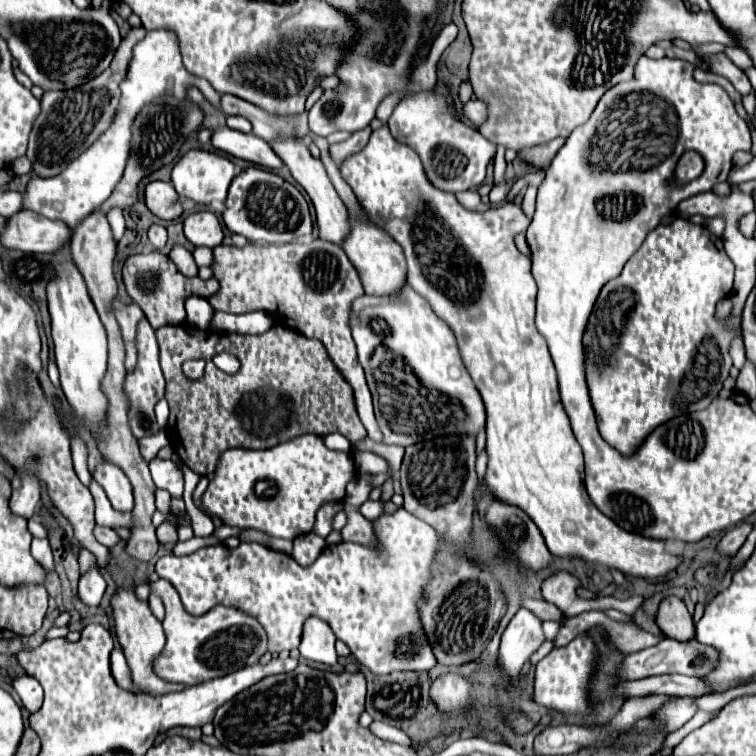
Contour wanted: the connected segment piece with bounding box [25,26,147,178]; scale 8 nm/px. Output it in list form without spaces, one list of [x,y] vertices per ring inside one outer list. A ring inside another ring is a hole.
[[[143,26],[131,28],[129,34],[121,40],[111,66],[95,80],[89,80],[89,84],[83,84],[73,90],[43,94],[41,112],[33,122],[29,148],[25,154],[31,160],[33,172],[37,176],[49,178],[49,176],[61,174],[69,162],[73,162],[81,152],[85,152],[85,148],[89,148],[89,144],[93,144],[93,140],[97,140],[97,136],[101,136],[101,132],[109,128],[109,124],[113,122],[113,116],[117,114],[117,104],[121,98],[119,84],[121,80],[125,80],[125,68],[129,68],[129,60],[133,56],[131,50],[145,36],[145,32],[147,30]],[[111,104],[113,104],[113,110],[111,110]]]

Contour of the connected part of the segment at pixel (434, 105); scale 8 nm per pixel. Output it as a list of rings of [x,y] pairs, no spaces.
[[[441,90],[405,96],[389,118],[389,130],[397,142],[413,148],[419,154],[429,182],[435,188],[453,194],[481,186],[485,168],[495,154],[495,148],[487,138],[483,138],[475,128],[463,124],[453,116],[453,110],[447,104],[447,96]]]

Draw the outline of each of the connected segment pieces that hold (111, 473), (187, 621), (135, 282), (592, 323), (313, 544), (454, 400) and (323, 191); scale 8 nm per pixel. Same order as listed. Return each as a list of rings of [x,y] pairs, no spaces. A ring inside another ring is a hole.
[[[101,462],[93,478],[103,486],[113,508],[119,508],[121,512],[129,512],[133,509],[133,488],[131,488],[129,478],[119,466]]]
[[[157,580],[151,584],[151,588],[163,600],[167,612],[163,620],[167,642],[161,656],[153,660],[153,670],[163,680],[195,686],[205,680],[231,674],[243,666],[251,666],[267,652],[267,634],[251,616],[223,606],[213,608],[203,616],[191,616],[185,612],[175,588],[169,586],[169,582]]]
[[[157,250],[149,254],[129,256],[123,264],[123,282],[125,282],[127,294],[133,298],[135,304],[139,304],[139,308],[145,312],[153,328],[161,328],[165,324],[183,324],[185,322],[185,300],[189,296],[209,298],[219,288],[219,282],[215,278],[201,280],[201,278],[183,276],[175,268],[175,264]]]
[[[675,218],[669,226],[659,224],[649,232],[645,244],[629,258],[623,272],[601,288],[583,336],[585,378],[599,434],[617,452],[631,456],[653,428],[687,412],[691,404],[699,404],[699,410],[703,410],[719,394],[733,366],[729,342],[739,330],[727,330],[725,320],[715,318],[715,304],[729,296],[733,274],[733,262],[725,250],[717,250],[703,226]]]
[[[309,532],[293,540],[291,556],[297,560],[297,564],[309,566],[309,564],[313,564],[311,560],[315,560],[326,546],[327,542],[324,538],[317,536],[313,532]]]
[[[405,284],[399,296],[357,298],[351,306],[349,326],[353,340],[357,344],[357,358],[361,362],[369,362],[377,348],[389,348],[389,352],[399,356],[407,366],[407,370],[411,370],[411,374],[419,382],[419,384],[407,384],[403,380],[403,386],[411,386],[411,392],[415,390],[415,394],[391,394],[391,388],[387,386],[381,388],[379,380],[375,380],[373,376],[375,372],[367,372],[369,376],[367,384],[373,394],[375,416],[383,432],[383,440],[387,444],[409,446],[411,442],[417,442],[421,438],[439,436],[447,432],[477,434],[485,426],[483,400],[461,362],[455,334],[431,310],[427,300],[421,298],[417,292],[413,292],[413,288],[409,288],[409,284]],[[377,318],[381,318],[387,324],[389,334],[385,338],[379,336],[371,326],[371,322]]]
[[[285,140],[285,142],[277,142],[277,144],[273,144],[273,150],[281,156],[281,160],[285,162],[285,166],[291,170],[291,176],[305,188],[305,192],[309,194],[309,198],[311,198],[311,202],[313,202],[313,206],[315,206],[315,218],[317,218],[317,228],[319,228],[319,238],[321,240],[329,240],[329,242],[333,242],[333,244],[343,244],[343,240],[347,238],[347,234],[349,234],[349,230],[351,230],[351,224],[349,224],[349,216],[347,216],[347,208],[345,208],[345,204],[341,202],[341,198],[339,198],[339,194],[335,192],[335,188],[333,188],[333,184],[331,184],[331,180],[329,180],[329,176],[327,176],[327,172],[325,172],[325,168],[323,168],[323,164],[321,164],[321,160],[315,160],[311,154],[309,154],[309,150],[307,150],[307,146],[305,146],[305,142],[301,140]]]

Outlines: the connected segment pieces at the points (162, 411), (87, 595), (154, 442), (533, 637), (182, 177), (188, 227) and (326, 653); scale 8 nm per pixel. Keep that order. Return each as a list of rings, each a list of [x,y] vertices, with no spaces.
[[[160,400],[157,405],[155,406],[155,414],[157,422],[161,427],[167,424],[170,410],[167,400]]]
[[[95,566],[79,580],[79,600],[85,606],[99,606],[103,592],[105,592],[105,580],[99,572],[99,566]]]
[[[157,432],[149,438],[141,438],[141,456],[145,456],[145,462],[151,462],[157,456],[157,452],[167,444],[169,440],[165,432]]]
[[[521,608],[513,620],[509,622],[507,630],[501,638],[499,648],[499,664],[505,672],[505,676],[513,678],[525,664],[525,660],[531,658],[531,654],[545,642],[545,634],[541,628],[541,620],[529,612],[527,608]]]
[[[191,150],[187,152],[173,168],[171,172],[171,184],[175,186],[177,194],[183,198],[191,198],[197,204],[211,204],[213,200],[225,200],[227,198],[227,188],[231,180],[235,178],[235,164],[219,156],[215,152],[205,152],[205,150]]]
[[[195,212],[185,218],[185,236],[193,246],[215,248],[223,240],[223,230],[213,212]]]
[[[311,616],[309,620],[305,620],[299,652],[307,660],[335,666],[337,664],[335,634],[331,632],[331,628],[323,620],[319,620],[317,616],[315,618]]]

